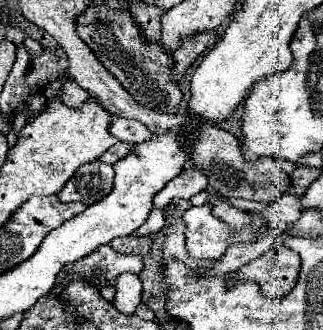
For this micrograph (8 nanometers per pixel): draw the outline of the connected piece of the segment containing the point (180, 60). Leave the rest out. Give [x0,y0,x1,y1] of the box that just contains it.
[172,31,216,79]

